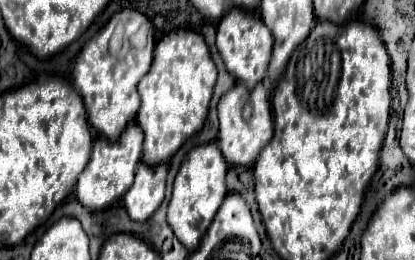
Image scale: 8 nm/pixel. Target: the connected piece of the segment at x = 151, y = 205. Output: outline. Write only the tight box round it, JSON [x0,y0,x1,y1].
[124,163,168,221]

